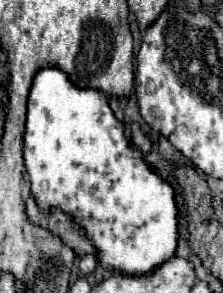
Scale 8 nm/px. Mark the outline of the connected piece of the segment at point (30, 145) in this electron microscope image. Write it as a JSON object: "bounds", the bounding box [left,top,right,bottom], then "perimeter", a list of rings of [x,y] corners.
{"bounds":[23,69,177,273],"perimeter":[[[41,69],[29,93],[27,131],[23,147],[25,167],[31,179],[31,195],[41,209],[61,207],[93,239],[103,267],[121,273],[149,273],[149,269],[169,261],[177,247],[177,209],[173,189],[161,181],[141,159],[127,137],[125,127],[113,117],[109,99],[95,89],[77,89],[59,69]]]}

